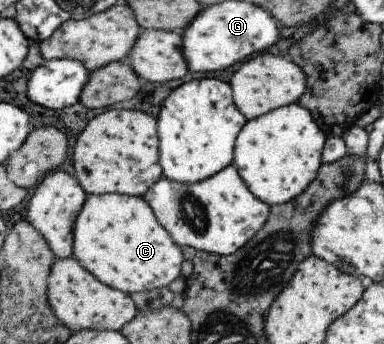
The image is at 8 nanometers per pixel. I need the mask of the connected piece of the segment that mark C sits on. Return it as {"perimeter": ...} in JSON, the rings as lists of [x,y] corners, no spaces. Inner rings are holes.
{"perimeter":[[[88,194],[75,217],[72,232],[72,253],[74,258],[88,273],[100,283],[122,293],[142,293],[162,286],[167,286],[180,276],[182,253],[166,230],[156,221],[150,206],[142,196],[122,194]]]}

